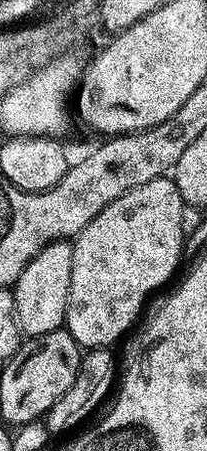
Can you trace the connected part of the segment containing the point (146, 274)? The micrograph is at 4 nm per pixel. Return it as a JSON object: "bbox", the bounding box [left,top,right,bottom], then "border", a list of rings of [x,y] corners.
{"bbox":[65,175,185,350],"border":[[[164,175],[141,187],[133,187],[121,199],[109,203],[97,219],[93,219],[74,238],[73,279],[69,283],[69,303],[65,328],[73,335],[80,350],[106,349],[114,346],[114,341],[126,338],[133,326],[140,320],[154,289],[159,289],[175,273],[179,256],[183,253],[182,211],[185,206],[183,197],[177,191],[174,180]]]}

